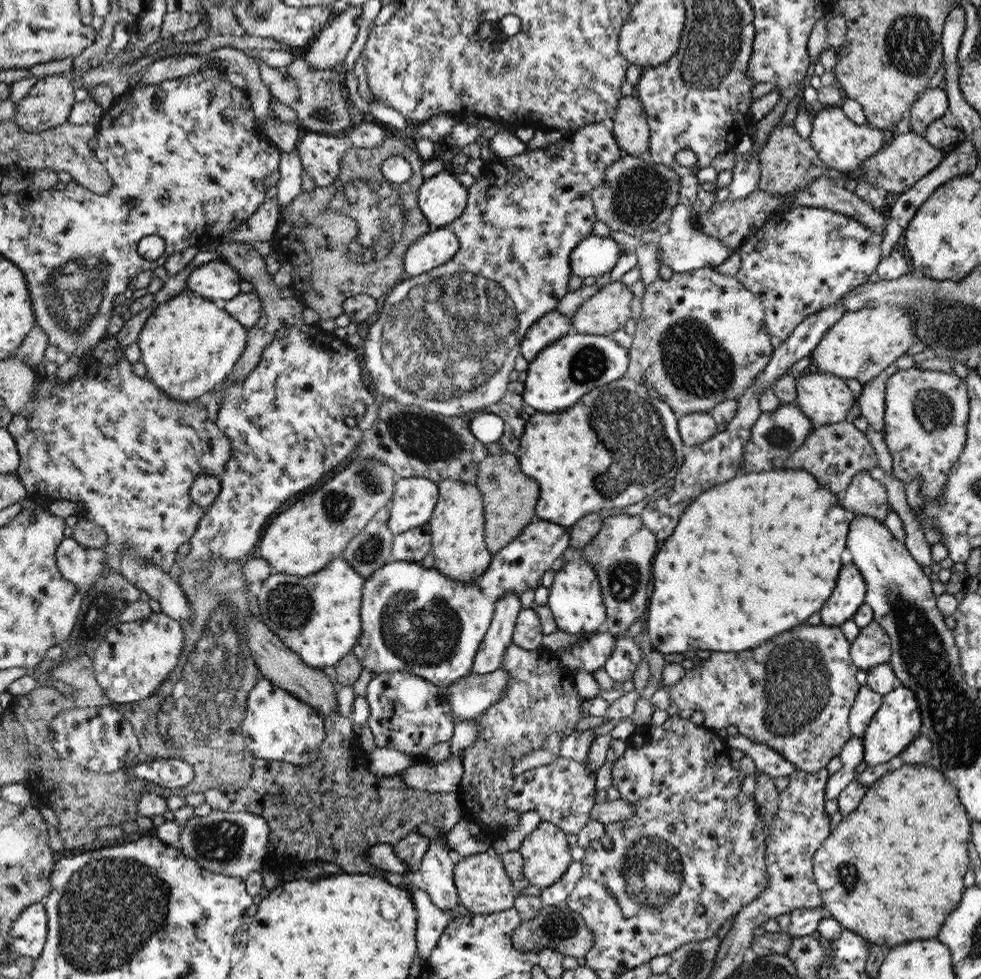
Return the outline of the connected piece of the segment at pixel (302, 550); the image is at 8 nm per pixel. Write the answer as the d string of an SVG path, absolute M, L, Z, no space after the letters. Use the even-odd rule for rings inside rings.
M376 459L353 460L318 490L273 518L256 554L267 560L274 572L315 575L332 560L341 558L351 540L391 502L395 483L395 470L390 465Z

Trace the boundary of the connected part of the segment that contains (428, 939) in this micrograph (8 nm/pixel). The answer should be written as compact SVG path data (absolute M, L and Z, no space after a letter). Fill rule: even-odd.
M407 884L412 892L412 901L415 902L419 913L419 958L427 960L436 946L440 935L445 931L449 922L459 915L472 915L468 908L458 905L453 911L442 910L431 902L430 896L416 885Z

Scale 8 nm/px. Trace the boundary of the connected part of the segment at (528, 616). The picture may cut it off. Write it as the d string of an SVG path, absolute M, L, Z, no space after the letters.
M531 608L520 611L520 617L515 622L514 640L516 646L524 650L535 650L542 647L544 634L543 624L539 614Z

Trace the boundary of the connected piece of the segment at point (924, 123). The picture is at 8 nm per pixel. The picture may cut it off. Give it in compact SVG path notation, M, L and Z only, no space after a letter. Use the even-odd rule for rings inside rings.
M929 88L910 107L911 132L924 138L928 125L949 110L949 100L945 89Z

